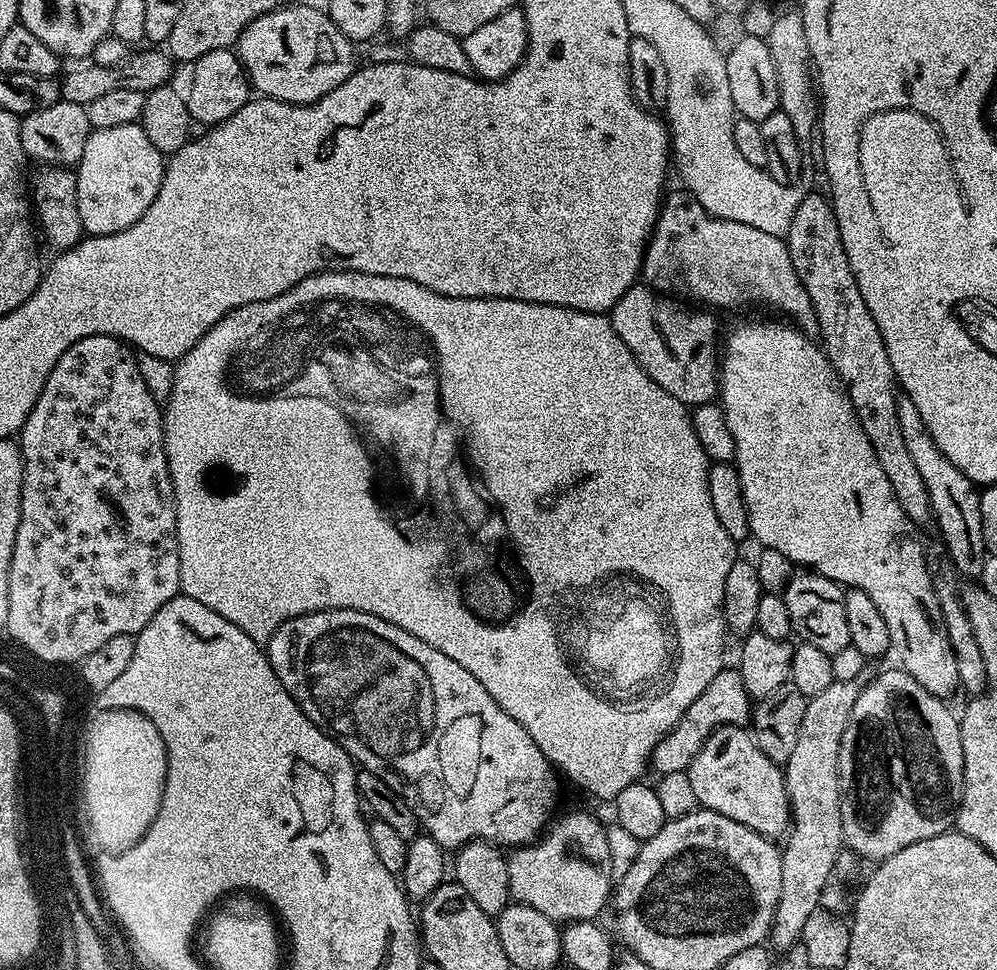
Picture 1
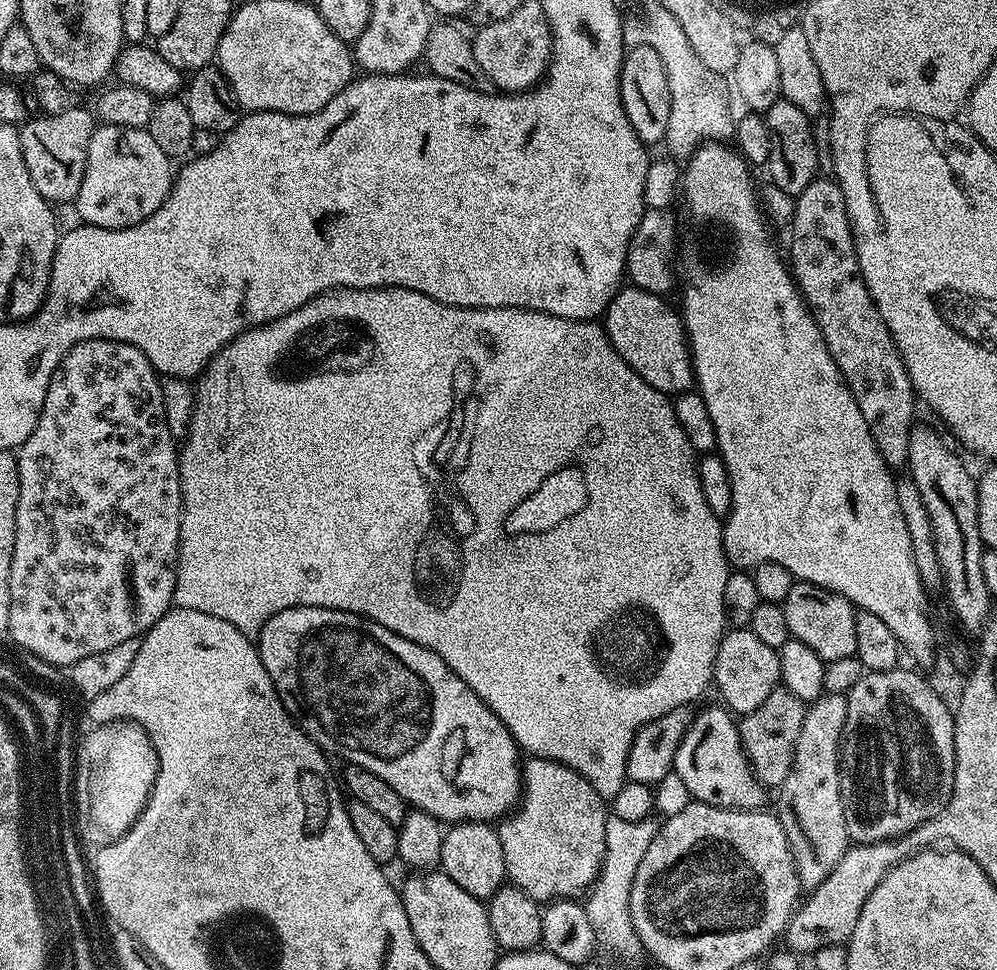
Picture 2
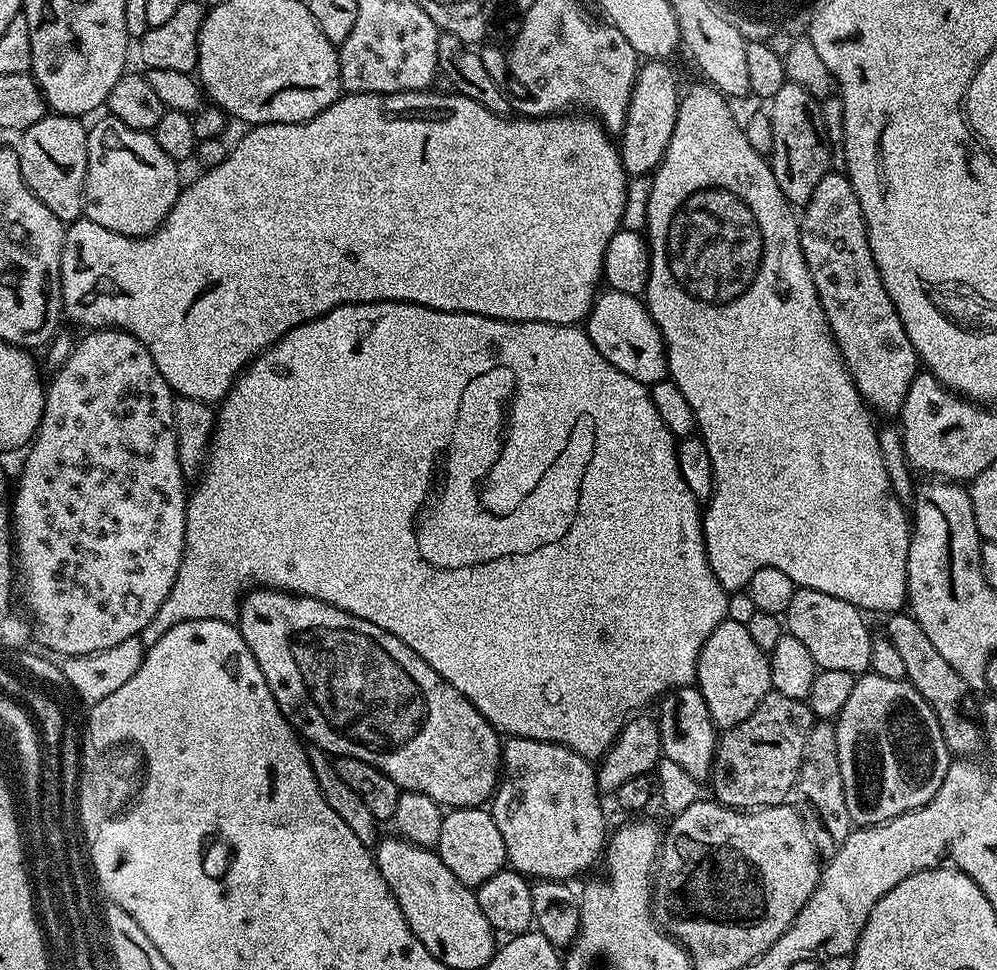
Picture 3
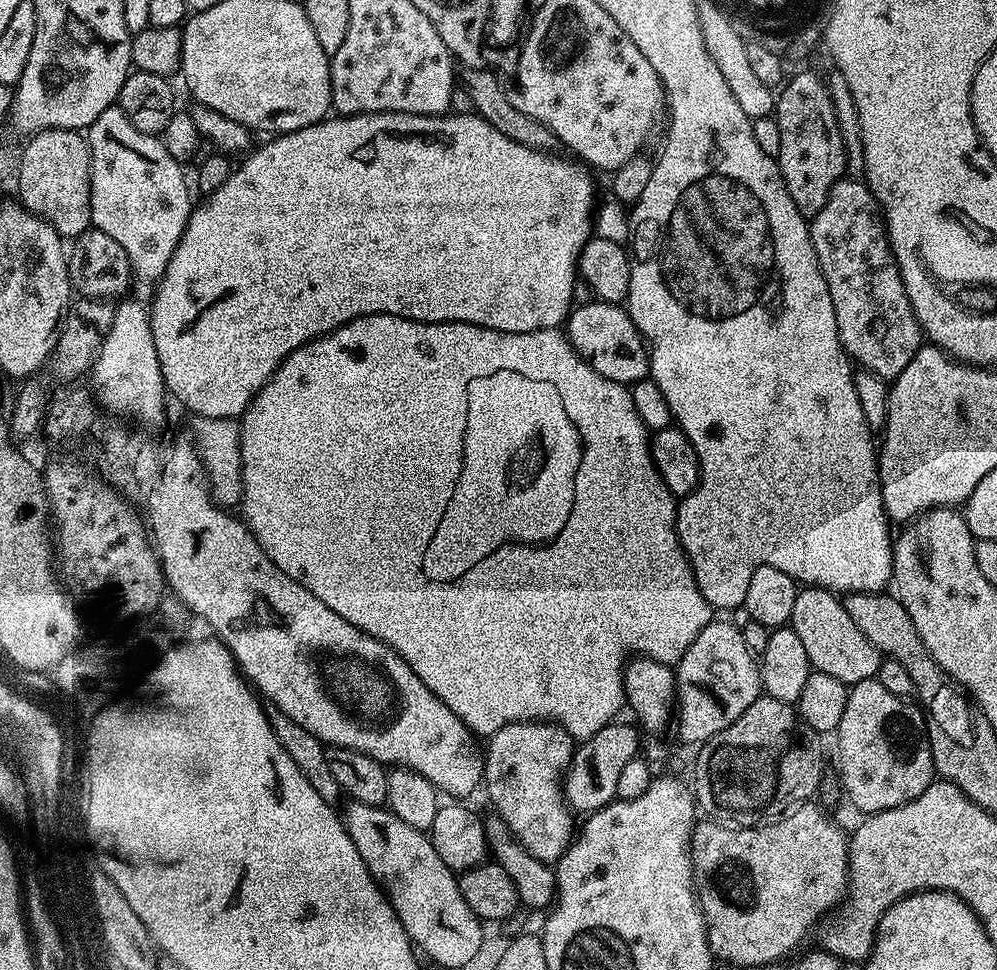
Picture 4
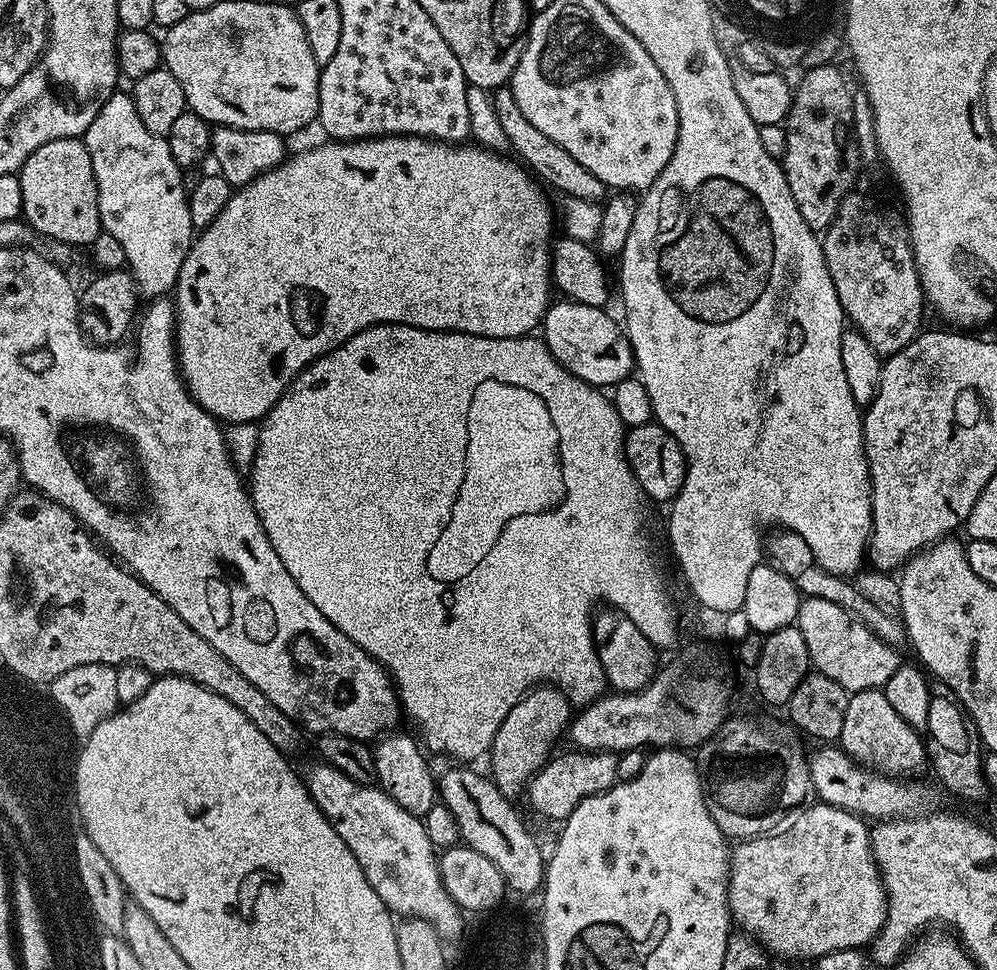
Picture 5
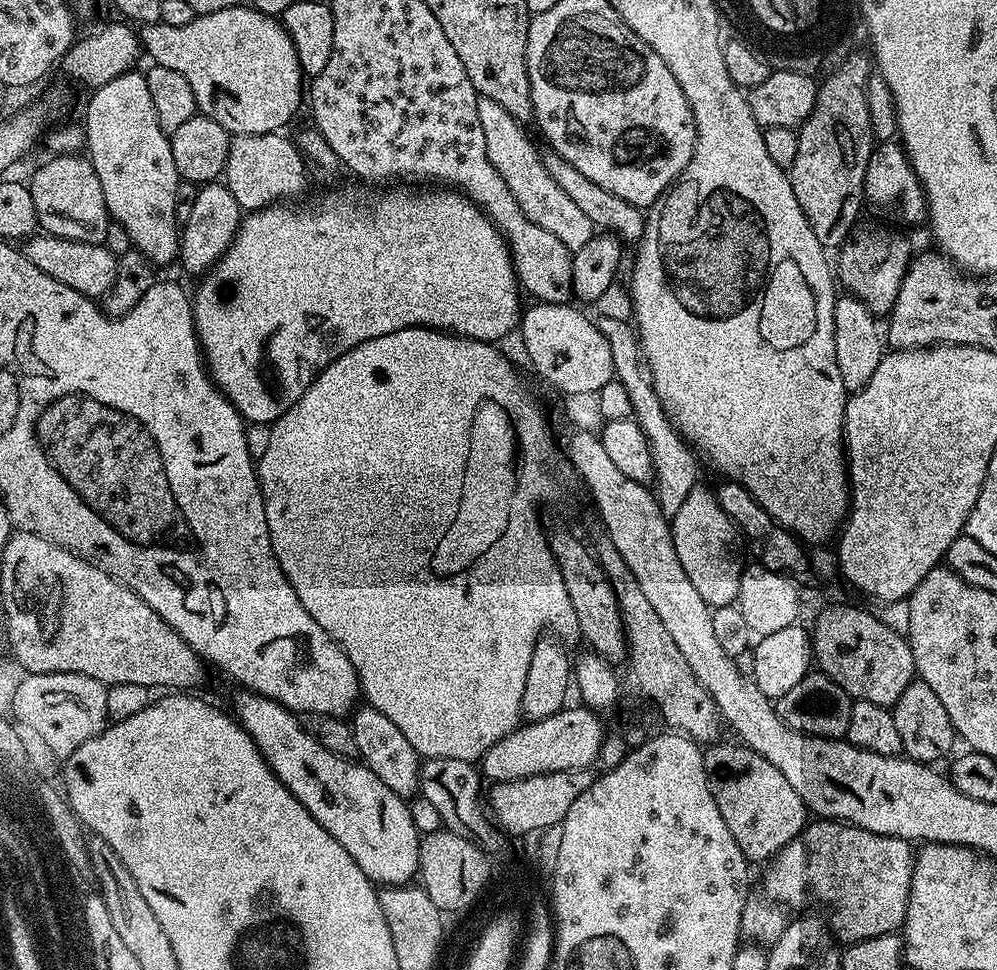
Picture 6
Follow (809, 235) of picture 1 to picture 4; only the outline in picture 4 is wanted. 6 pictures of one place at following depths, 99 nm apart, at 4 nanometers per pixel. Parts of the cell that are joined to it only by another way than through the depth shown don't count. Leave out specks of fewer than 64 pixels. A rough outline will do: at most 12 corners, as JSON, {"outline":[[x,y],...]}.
{"outline":[[863,179],[811,217],[844,351],[895,380],[922,329]]}

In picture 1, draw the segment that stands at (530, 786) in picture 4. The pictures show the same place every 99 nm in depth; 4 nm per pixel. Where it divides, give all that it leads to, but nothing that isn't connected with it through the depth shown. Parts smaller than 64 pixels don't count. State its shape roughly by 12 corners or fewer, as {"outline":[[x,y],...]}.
{"outline":[[568,812],[507,857],[515,903],[595,921],[614,892],[605,825]]}

